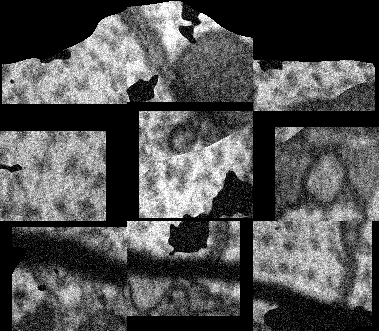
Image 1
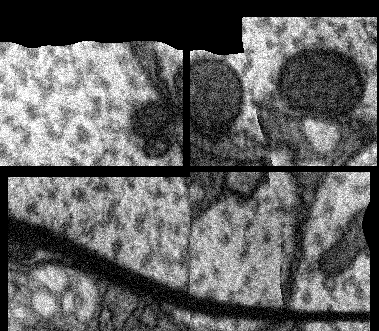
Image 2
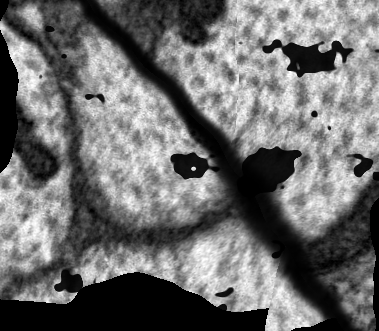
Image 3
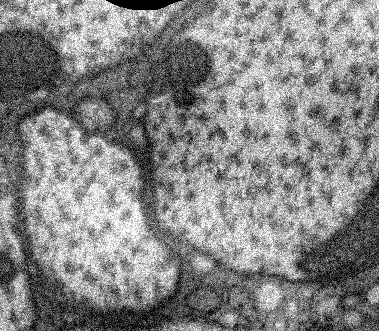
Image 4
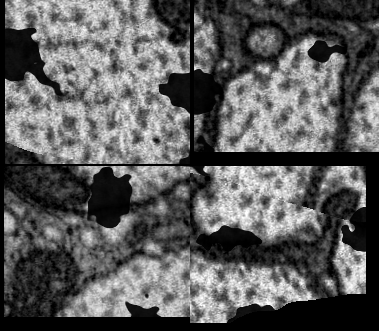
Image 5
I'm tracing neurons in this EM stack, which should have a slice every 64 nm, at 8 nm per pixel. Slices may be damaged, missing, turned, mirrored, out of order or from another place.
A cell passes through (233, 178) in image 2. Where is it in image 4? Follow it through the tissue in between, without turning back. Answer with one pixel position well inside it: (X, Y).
(95, 115)

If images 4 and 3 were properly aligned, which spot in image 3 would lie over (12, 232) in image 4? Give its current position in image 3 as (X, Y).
(57, 129)

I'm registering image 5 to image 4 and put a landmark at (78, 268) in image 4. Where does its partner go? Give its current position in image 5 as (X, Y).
(286, 210)

